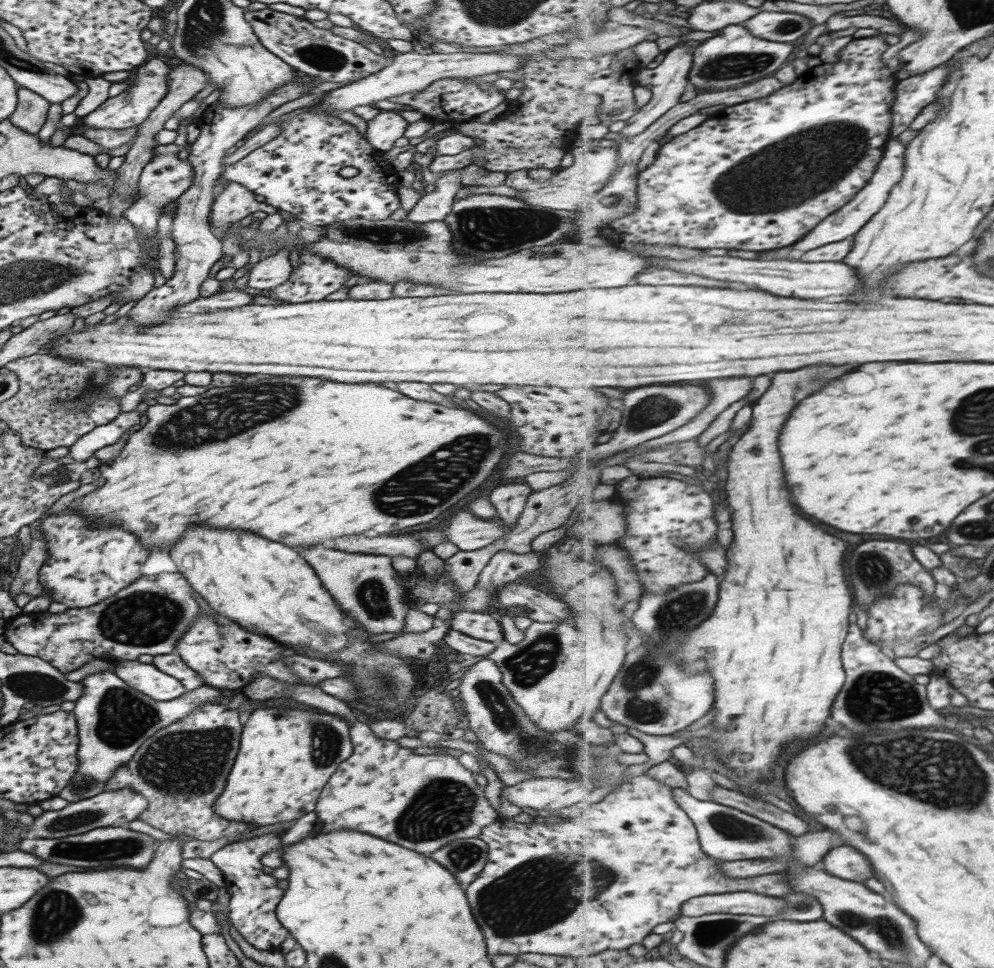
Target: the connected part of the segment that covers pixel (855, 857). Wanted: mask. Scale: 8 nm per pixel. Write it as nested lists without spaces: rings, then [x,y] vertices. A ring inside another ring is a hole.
[[[851,846],[833,848],[825,856],[825,870],[843,880],[863,883],[873,878],[873,866],[865,854],[855,852]]]

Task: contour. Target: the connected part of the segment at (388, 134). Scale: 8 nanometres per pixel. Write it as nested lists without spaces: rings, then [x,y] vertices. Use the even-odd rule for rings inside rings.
[[[393,111],[379,112],[366,122],[366,142],[374,150],[382,153],[393,148],[393,144],[403,137],[407,121]]]

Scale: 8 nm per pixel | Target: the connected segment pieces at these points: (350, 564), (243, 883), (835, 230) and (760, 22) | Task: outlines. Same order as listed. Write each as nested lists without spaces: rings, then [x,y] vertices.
[[[311,546],[309,550],[299,548],[299,554],[309,563],[319,578],[322,587],[333,597],[339,608],[355,620],[355,626],[361,627],[368,634],[381,634],[391,632],[397,634],[404,626],[404,619],[409,605],[404,603],[406,590],[398,573],[391,567],[391,557],[382,554],[350,553],[333,548],[321,550],[321,546]]]
[[[265,832],[252,839],[241,840],[223,846],[209,860],[220,870],[227,884],[229,893],[228,920],[238,929],[238,933],[257,950],[279,949],[279,944],[285,940],[288,930],[285,930],[276,919],[276,906],[283,896],[283,890],[277,888],[277,882],[270,874],[263,873],[260,858],[271,851],[277,851],[281,845],[282,832]]]
[[[890,138],[887,146],[885,146],[883,160],[881,160],[876,174],[872,176],[867,186],[862,188],[853,197],[853,200],[848,202],[840,211],[829,215],[809,232],[807,236],[804,236],[799,242],[796,242],[794,244],[796,254],[804,254],[820,246],[855,236],[883,208],[883,205],[889,200],[893,187],[901,182],[906,169],[905,151],[907,151],[907,148],[908,144],[903,144],[899,138]]]
[[[761,12],[747,20],[747,28],[767,40],[793,42],[811,30],[811,20],[791,12]]]

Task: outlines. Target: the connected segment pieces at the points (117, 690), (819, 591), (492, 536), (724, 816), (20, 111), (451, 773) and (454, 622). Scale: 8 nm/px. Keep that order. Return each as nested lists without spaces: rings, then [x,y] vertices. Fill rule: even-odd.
[[[109,669],[89,674],[78,683],[82,686],[82,693],[74,700],[72,709],[77,725],[78,767],[76,774],[58,794],[59,798],[69,803],[99,794],[111,773],[125,764],[139,745],[160,728],[183,718],[199,705],[226,701],[219,689],[204,684],[173,700],[159,702],[127,686]]]
[[[809,366],[809,368],[801,368],[801,370],[795,370],[795,372],[777,372],[771,379],[771,384],[767,389],[767,394],[763,393],[763,398],[759,400],[759,404],[755,406],[755,414],[753,414],[753,426],[747,428],[746,431],[741,435],[739,440],[734,444],[730,454],[728,456],[728,479],[726,482],[727,500],[733,510],[732,512],[732,532],[733,542],[728,548],[728,565],[726,575],[723,580],[719,583],[719,600],[717,600],[717,608],[713,612],[713,616],[709,620],[705,620],[699,628],[693,630],[693,634],[689,634],[687,642],[683,648],[679,648],[679,654],[677,654],[679,660],[685,660],[687,656],[687,662],[695,664],[691,670],[702,670],[711,671],[715,679],[715,710],[719,712],[719,716],[715,720],[727,720],[727,722],[713,722],[716,726],[716,730],[720,732],[720,739],[716,740],[717,758],[725,766],[726,770],[732,770],[735,774],[743,776],[746,782],[753,781],[754,779],[762,781],[771,780],[773,776],[773,768],[777,766],[777,760],[781,756],[781,750],[785,750],[785,746],[793,740],[811,740],[815,738],[819,732],[823,732],[825,728],[825,722],[827,718],[831,716],[831,710],[833,708],[833,702],[837,698],[837,694],[841,692],[843,684],[846,683],[846,670],[843,670],[844,662],[842,660],[842,651],[844,648],[844,642],[848,638],[850,624],[849,616],[853,609],[853,592],[847,584],[847,578],[845,578],[845,554],[849,550],[849,544],[843,542],[841,538],[829,534],[823,526],[815,524],[813,520],[805,518],[801,514],[801,510],[797,510],[797,504],[793,502],[793,496],[787,488],[787,480],[785,480],[785,470],[783,470],[783,460],[779,456],[779,436],[781,436],[781,430],[787,422],[787,418],[791,416],[793,408],[797,408],[797,404],[805,398],[809,398],[811,394],[819,392],[827,382],[823,380],[827,376],[827,372],[831,372],[833,366]],[[739,714],[757,714],[759,718],[765,716],[765,720],[757,720],[755,724],[759,724],[755,734],[751,734],[745,742],[741,736],[731,736],[728,732],[724,732],[724,728],[731,728],[731,722],[733,718],[727,718],[727,716],[739,716]]]
[[[459,510],[450,519],[449,525],[445,531],[434,529],[412,532],[418,541],[431,550],[436,544],[449,540],[458,547],[459,551],[479,550],[499,538],[503,538],[505,533],[510,531],[510,526],[501,519],[483,520],[473,517],[471,512]]]
[[[683,787],[674,788],[676,801],[684,808],[696,825],[700,844],[709,857],[721,862],[744,859],[771,859],[793,855],[793,836],[785,830],[769,824],[742,810],[731,808],[715,801],[702,801],[689,795]]]
[[[18,87],[16,97],[16,107],[8,116],[9,122],[17,128],[35,135],[45,122],[50,102],[35,94],[31,89],[23,87]]]
[[[360,722],[350,723],[349,734],[351,754],[333,771],[315,806],[319,822],[323,824],[321,832],[339,830],[341,826],[357,832],[369,832],[371,836],[401,844],[419,854],[431,854],[453,840],[478,838],[481,829],[499,817],[483,797],[483,790],[473,780],[471,771],[459,764],[459,759],[447,754],[415,754],[411,749],[397,745],[394,740],[377,738],[367,725]]]
[[[459,610],[450,621],[451,629],[468,637],[493,643],[503,640],[498,619],[489,613]]]

